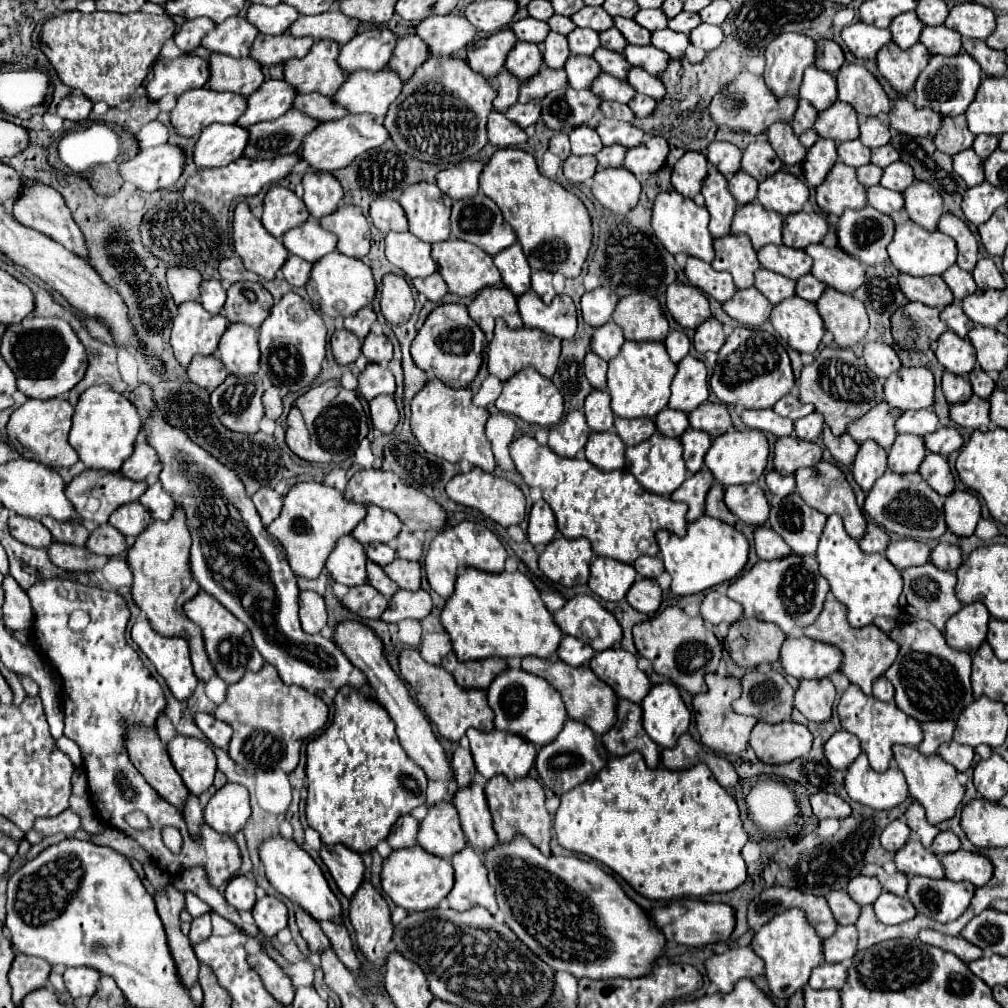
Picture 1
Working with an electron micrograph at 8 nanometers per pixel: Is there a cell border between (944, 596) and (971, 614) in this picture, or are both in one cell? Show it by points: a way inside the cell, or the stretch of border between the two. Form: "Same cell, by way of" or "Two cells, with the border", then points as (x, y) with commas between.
Two cells, with the border (944, 632), (947, 621), (953, 615), (955, 615), (957, 611), (960, 611), (963, 605)

